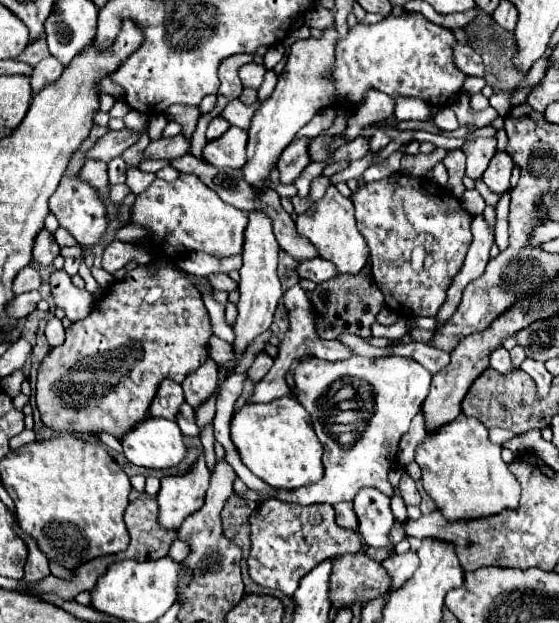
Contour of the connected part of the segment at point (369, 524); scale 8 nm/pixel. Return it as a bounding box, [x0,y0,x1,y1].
[353,487,395,555]

